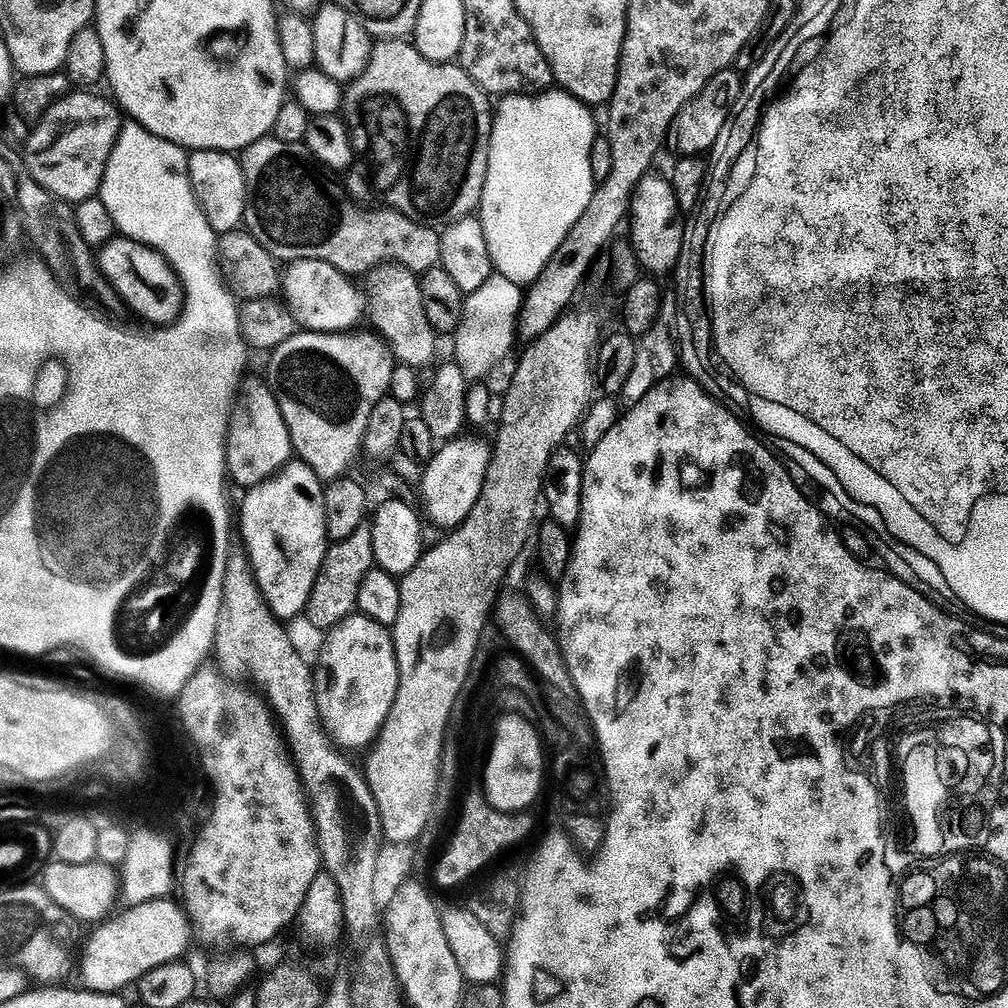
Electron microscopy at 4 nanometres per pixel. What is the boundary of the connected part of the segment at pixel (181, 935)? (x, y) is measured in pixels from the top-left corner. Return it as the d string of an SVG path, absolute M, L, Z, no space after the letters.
M172 898L146 901L142 905L127 907L126 912L113 915L99 925L88 940L84 957L80 960L83 987L89 992L120 994L135 985L150 970L181 959L180 956L194 940L191 924L179 903Z

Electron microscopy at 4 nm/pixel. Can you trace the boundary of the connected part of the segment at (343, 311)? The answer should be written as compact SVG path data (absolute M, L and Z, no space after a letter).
M297 260L291 261L288 272L282 276L282 296L292 311L292 316L296 319L297 325L301 329L309 332L351 332L357 327L360 319L366 316L366 296L359 287L356 288L351 279L343 276L337 268L330 266L326 262L317 260Z

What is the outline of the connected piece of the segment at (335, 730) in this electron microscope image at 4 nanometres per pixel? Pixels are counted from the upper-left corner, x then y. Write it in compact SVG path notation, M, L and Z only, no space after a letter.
M353 614L348 619L343 620L341 624L336 625L327 633L328 641L324 644L324 653L320 656L320 669L315 669L316 702L317 709L320 711L321 722L324 725L324 731L327 732L329 739L332 740L336 748L345 753L360 752L371 749L384 731L384 724L390 718L391 708L395 704L395 698L400 694L400 671L398 670L398 658L396 657L396 647L392 641L391 631L385 625L374 622L370 617L363 614Z

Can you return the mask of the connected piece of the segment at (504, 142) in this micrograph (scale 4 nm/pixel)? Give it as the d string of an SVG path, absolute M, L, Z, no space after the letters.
M544 90L539 94L530 94L534 96L526 95L505 96L495 105L486 186L482 190L482 198L478 209L478 219L486 230L486 246L490 246L493 269L511 282L521 286L535 284L536 279L547 270L549 262L556 257L556 251L566 242L573 226L586 214L586 208L590 206L590 198L594 198L598 187L598 176L592 173L592 147L596 144L596 120L592 117L593 109L589 105L583 104L582 101L575 100L569 92L563 90Z

